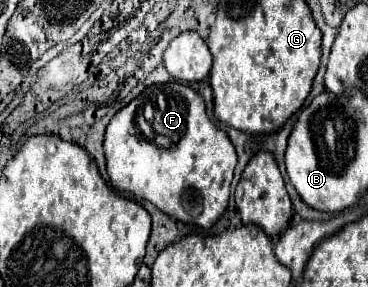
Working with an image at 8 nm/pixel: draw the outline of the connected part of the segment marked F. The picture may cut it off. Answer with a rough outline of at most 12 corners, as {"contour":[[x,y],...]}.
{"contour":[[182,83],[106,127],[108,175],[182,223],[226,211],[236,151]]}

